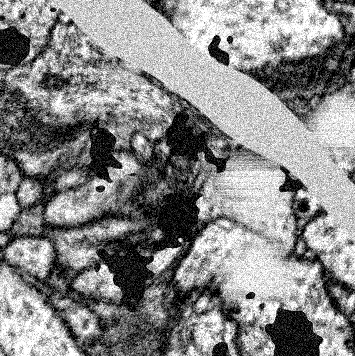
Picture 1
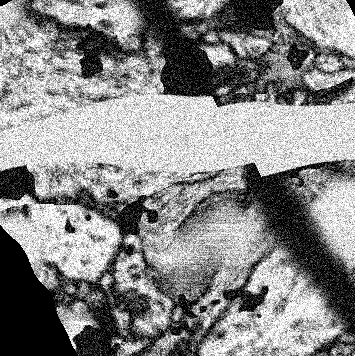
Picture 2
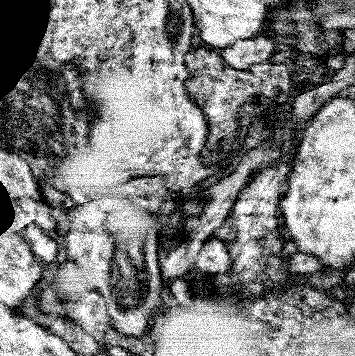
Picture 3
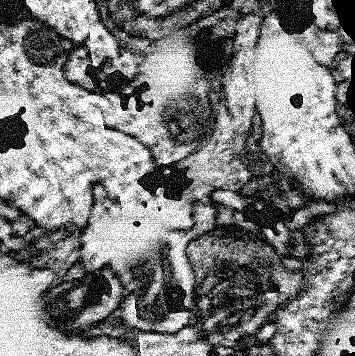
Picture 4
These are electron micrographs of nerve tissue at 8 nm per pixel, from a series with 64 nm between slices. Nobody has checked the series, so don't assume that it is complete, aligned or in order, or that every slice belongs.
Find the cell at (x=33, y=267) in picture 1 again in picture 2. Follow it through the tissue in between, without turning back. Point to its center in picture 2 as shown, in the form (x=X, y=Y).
(x=247, y=46)

